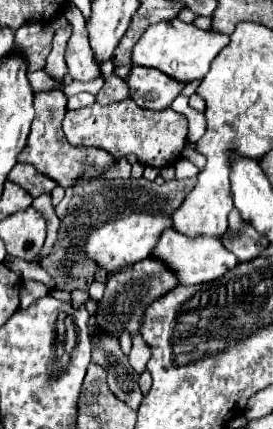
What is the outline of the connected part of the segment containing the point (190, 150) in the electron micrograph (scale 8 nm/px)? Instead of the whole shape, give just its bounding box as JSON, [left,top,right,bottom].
[181,141,205,169]

